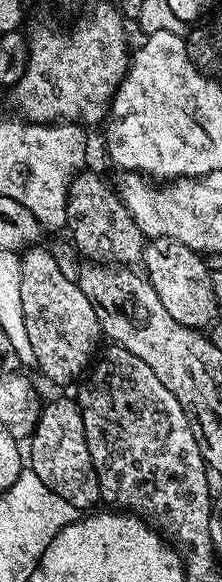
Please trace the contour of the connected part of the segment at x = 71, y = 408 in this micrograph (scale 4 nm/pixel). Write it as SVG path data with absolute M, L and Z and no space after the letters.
M71 396L60 397L41 408L36 428L30 436L31 443L30 472L38 475L38 479L42 479L42 483L54 491L54 495L62 495L66 503L81 511L95 510L101 504L100 484L90 459L90 447L86 447L86 431L82 427L80 407Z

